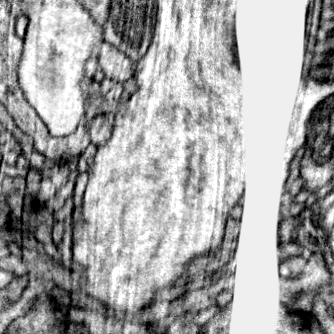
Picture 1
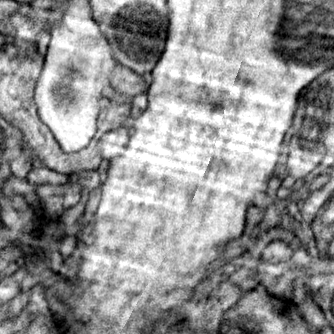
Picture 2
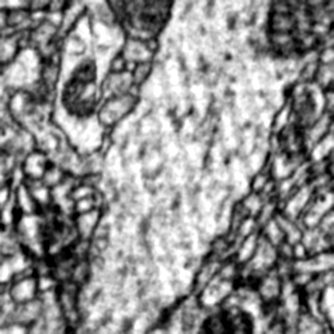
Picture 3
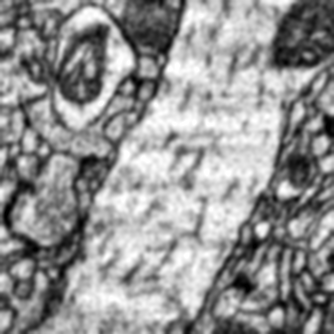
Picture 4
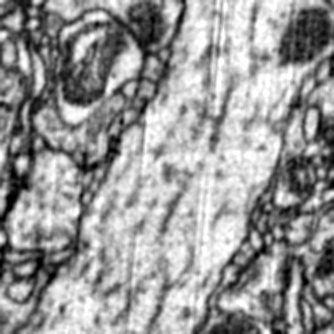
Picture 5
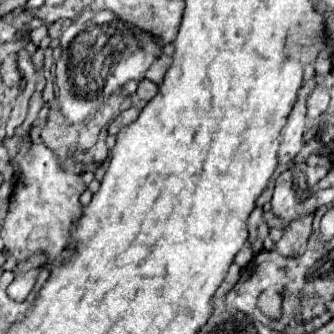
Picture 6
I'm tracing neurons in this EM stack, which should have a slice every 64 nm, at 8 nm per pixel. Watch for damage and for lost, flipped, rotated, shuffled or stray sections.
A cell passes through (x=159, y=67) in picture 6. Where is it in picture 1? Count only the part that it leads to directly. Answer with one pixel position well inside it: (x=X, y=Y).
(x=116, y=66)

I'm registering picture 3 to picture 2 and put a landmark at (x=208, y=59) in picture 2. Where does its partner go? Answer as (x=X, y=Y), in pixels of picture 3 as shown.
(x=211, y=27)

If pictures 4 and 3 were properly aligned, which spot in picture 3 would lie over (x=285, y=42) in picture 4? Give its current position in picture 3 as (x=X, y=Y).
(x=280, y=24)

